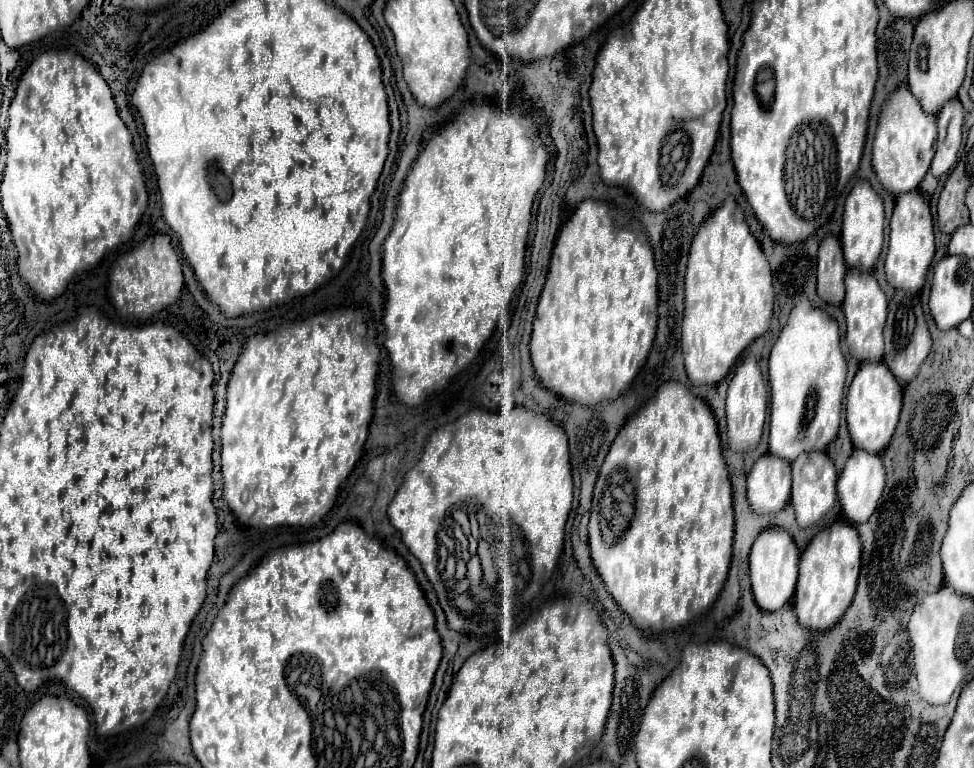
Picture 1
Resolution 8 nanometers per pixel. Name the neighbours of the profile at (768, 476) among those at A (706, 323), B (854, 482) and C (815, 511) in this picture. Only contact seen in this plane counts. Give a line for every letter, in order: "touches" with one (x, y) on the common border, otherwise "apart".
A: apart
B: apart
C: touches (791, 482)

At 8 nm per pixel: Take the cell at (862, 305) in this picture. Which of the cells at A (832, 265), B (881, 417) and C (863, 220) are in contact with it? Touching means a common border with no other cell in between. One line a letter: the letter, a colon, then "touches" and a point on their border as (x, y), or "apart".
A: touches (844, 286)
B: touches (871, 360)
C: touches (860, 269)

